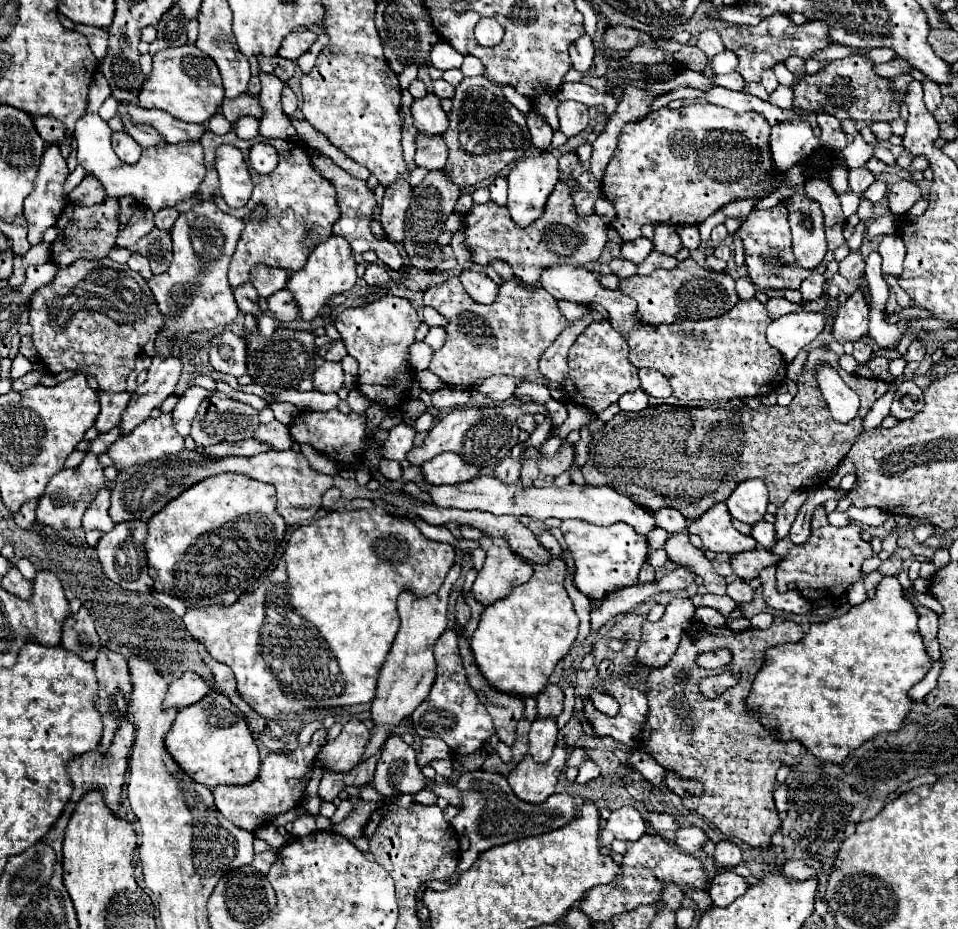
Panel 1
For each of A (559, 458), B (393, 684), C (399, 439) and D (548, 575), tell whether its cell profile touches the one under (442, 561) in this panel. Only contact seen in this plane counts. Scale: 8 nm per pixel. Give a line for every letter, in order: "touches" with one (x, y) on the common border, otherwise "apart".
A: apart
B: touches (399, 623)
C: apart
D: apart

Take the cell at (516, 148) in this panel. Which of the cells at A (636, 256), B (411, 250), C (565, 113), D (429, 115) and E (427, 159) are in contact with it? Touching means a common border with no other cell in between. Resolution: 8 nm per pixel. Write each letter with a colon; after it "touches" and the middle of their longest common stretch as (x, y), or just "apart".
A: apart
B: touches (452, 181)
C: apart
D: touches (448, 124)
E: touches (447, 151)

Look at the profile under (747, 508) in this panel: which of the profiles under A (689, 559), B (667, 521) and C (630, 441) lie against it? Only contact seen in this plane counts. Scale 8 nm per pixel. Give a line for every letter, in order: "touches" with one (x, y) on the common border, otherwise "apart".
A: apart
B: apart
C: touches (751, 478)

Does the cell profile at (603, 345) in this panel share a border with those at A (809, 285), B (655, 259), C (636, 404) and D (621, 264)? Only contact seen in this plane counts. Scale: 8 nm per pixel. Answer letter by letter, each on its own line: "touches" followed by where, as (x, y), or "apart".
A: apart
B: apart
C: touches (627, 392)
D: apart

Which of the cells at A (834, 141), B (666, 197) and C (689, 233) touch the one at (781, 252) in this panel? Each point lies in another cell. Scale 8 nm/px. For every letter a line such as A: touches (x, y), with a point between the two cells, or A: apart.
A: apart
B: touches (793, 252)
C: apart

